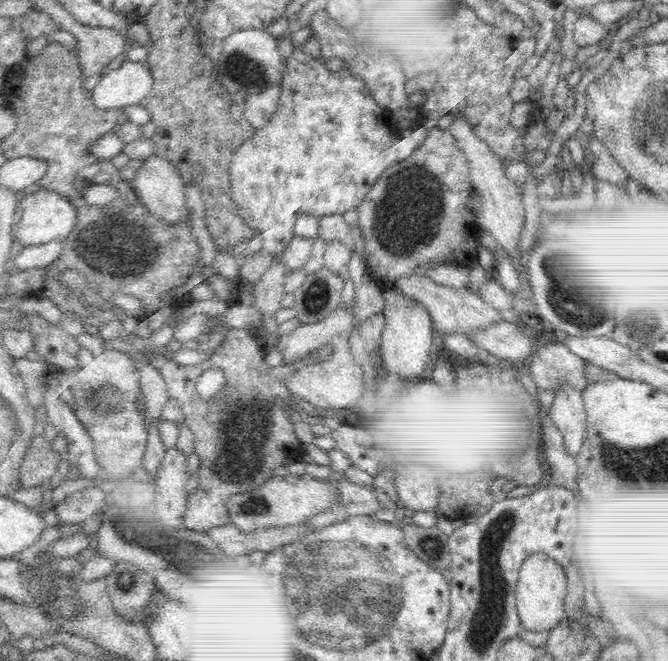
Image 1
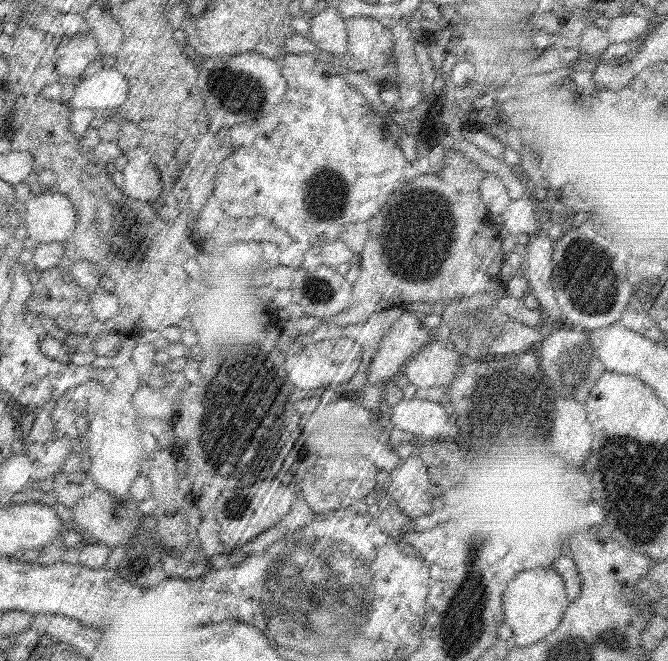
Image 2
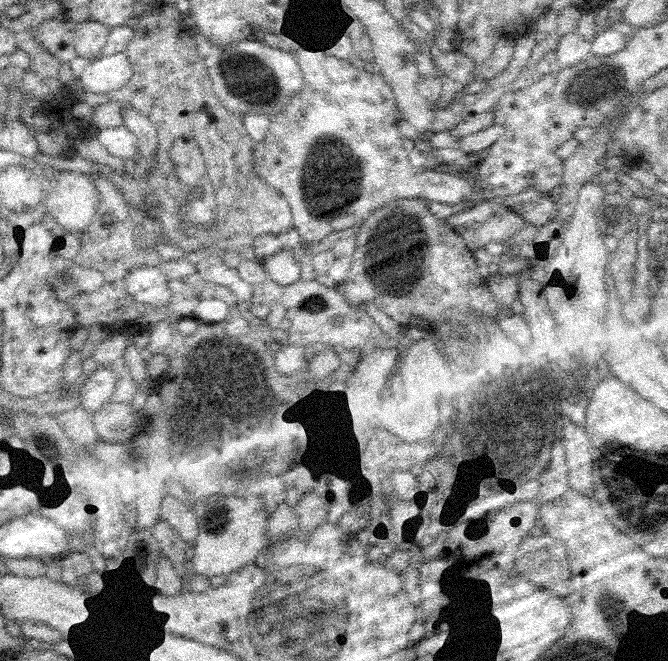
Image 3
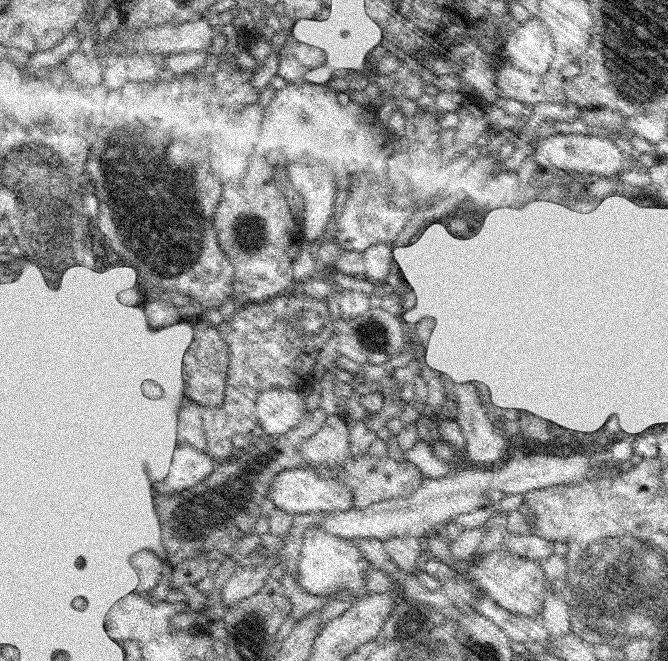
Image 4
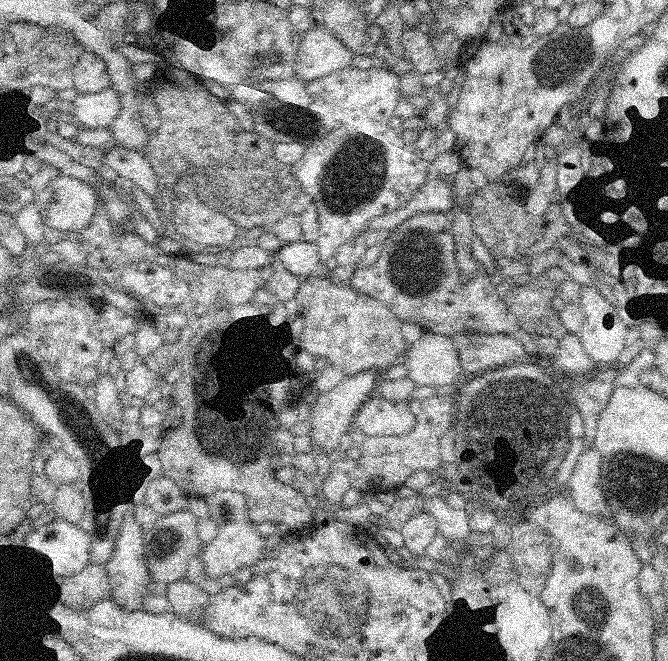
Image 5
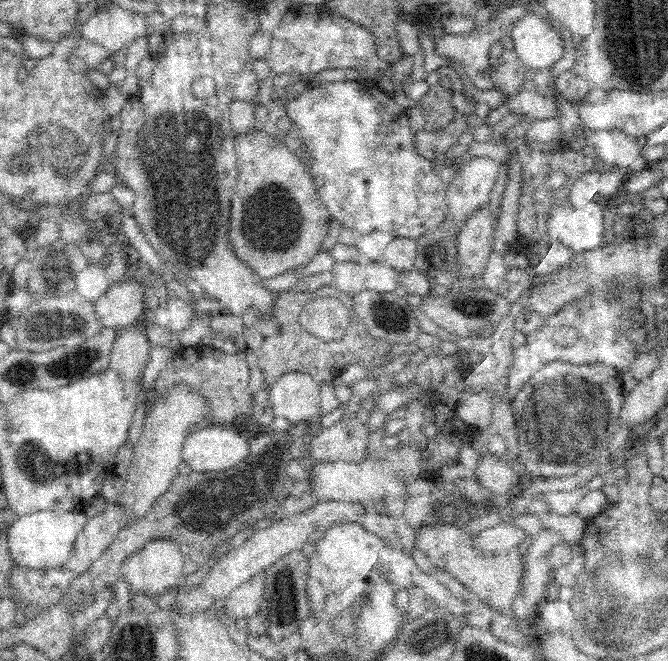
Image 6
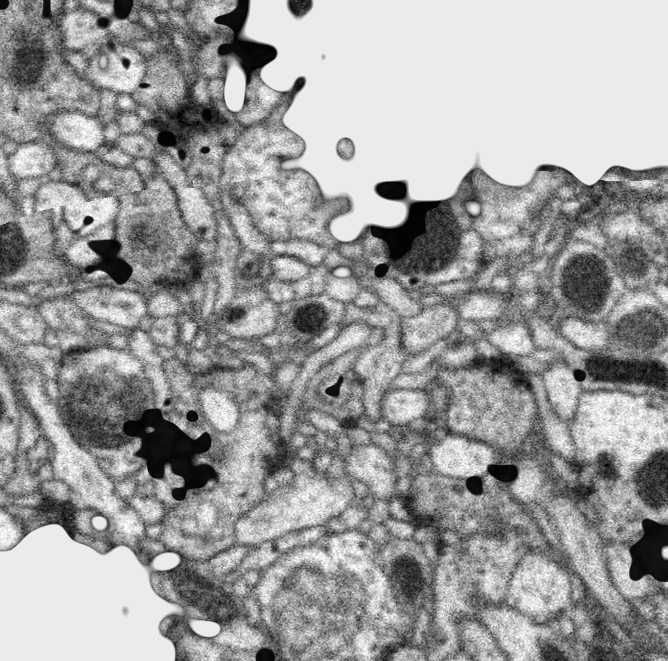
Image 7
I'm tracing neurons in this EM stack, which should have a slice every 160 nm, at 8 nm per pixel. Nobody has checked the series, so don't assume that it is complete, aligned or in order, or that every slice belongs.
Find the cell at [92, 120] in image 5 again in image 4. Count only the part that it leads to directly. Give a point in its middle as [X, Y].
[531, 49]

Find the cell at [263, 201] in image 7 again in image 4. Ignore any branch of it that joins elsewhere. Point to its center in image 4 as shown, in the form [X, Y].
[325, 128]

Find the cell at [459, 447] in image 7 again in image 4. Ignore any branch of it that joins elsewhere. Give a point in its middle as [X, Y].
[181, 468]

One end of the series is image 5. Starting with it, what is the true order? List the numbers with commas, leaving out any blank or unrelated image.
5, 3, 2, 1, 7, 6, 4

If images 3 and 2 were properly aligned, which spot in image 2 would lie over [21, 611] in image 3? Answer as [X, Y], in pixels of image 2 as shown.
[27, 603]

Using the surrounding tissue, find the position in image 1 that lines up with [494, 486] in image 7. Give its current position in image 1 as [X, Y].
[504, 485]

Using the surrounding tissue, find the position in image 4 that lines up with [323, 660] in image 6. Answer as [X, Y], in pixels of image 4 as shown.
[321, 644]

